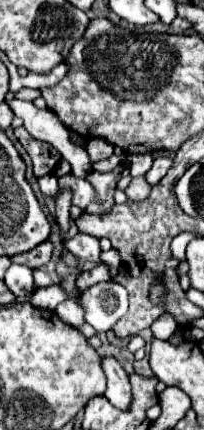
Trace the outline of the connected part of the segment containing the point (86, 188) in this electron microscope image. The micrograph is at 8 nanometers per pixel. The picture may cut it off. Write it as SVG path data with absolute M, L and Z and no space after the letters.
M65 174L59 178L59 190L55 196L61 194L61 190L67 188L71 190L73 194L73 204L79 206L81 210L85 210L89 204L93 204L97 200L97 194L95 194L95 188L91 186L89 180L81 180L81 178L75 178L73 174Z

